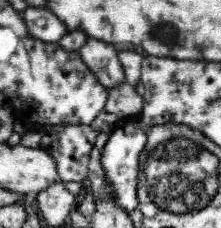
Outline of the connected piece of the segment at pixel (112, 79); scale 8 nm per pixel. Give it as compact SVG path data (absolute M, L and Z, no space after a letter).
M93 38L88 39L86 44L77 50L88 70L95 74L106 90L126 83L124 67L118 58L119 50L120 47L114 44L106 44Z

